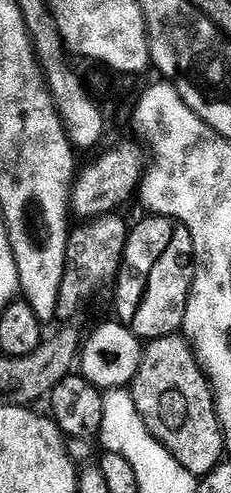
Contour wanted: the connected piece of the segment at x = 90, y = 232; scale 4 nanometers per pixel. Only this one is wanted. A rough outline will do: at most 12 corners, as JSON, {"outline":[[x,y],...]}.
{"outline":[[118,212],[70,230],[58,316],[120,272],[129,225]]}

